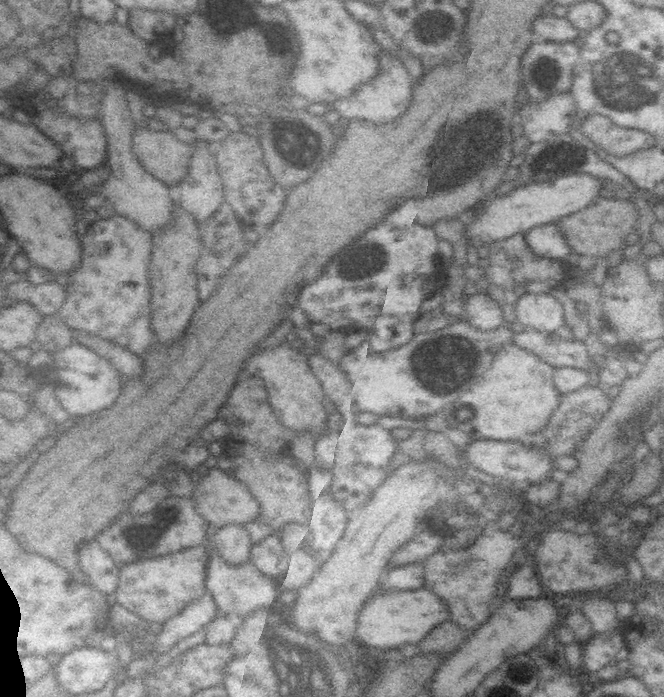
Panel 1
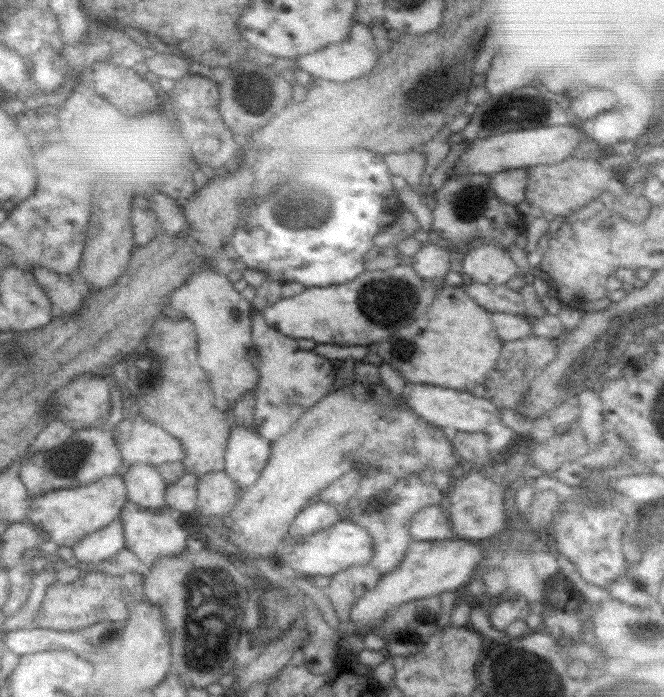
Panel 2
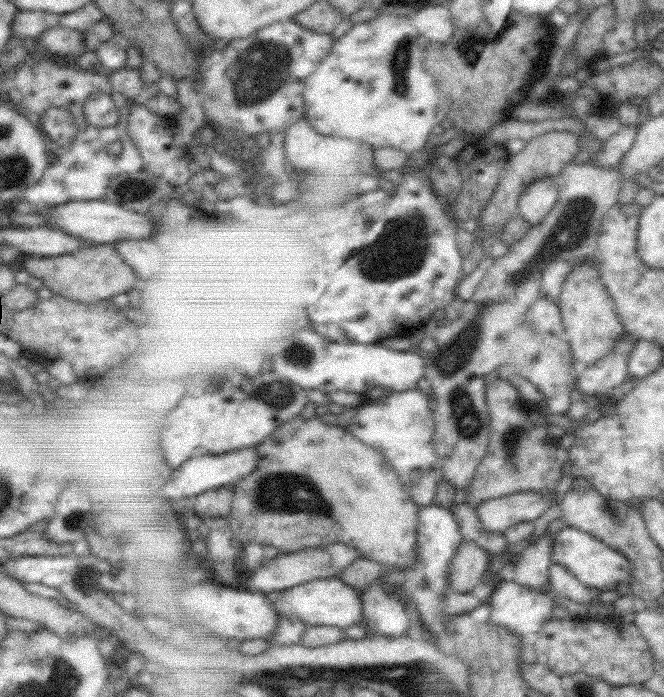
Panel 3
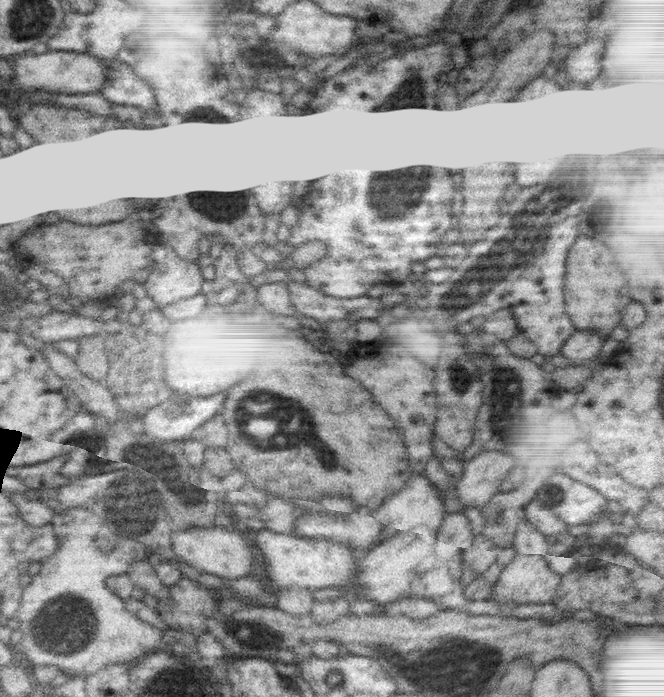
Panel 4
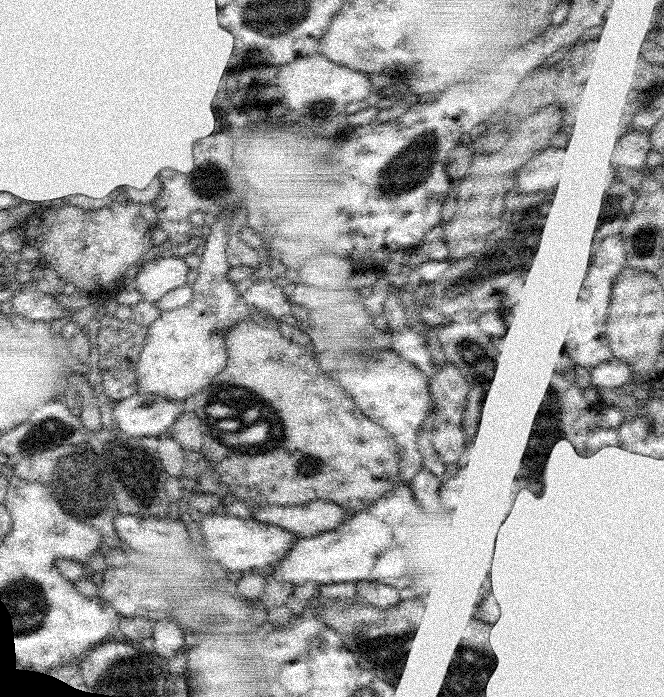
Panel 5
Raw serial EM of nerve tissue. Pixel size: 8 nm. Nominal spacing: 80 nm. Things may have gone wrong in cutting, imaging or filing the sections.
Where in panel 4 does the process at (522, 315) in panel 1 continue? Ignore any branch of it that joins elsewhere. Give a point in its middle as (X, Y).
(176, 280)

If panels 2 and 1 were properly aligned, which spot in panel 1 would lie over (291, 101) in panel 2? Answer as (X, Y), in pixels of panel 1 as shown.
(337, 153)

